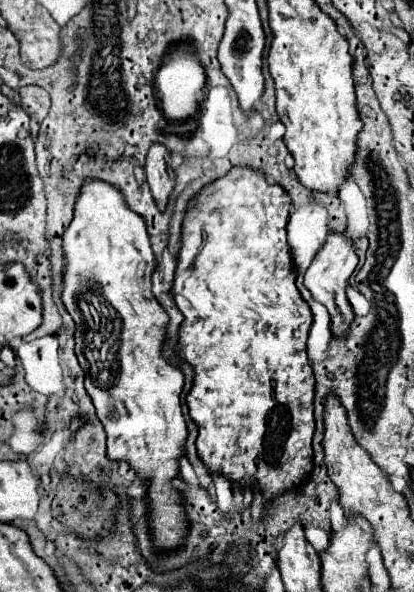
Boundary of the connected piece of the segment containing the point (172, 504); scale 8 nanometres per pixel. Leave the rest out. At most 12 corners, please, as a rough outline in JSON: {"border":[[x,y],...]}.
{"border":[[88,179],[62,303],[108,457],[152,481],[154,547],[188,529],[170,483],[184,377],[160,355],[146,223]]}

